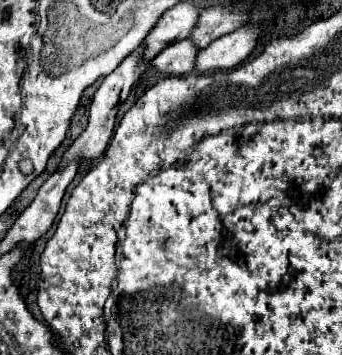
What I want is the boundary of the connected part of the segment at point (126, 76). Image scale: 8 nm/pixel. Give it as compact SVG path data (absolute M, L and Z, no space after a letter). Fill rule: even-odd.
M137 48L133 54L129 54L129 56L103 80L103 84L99 86L99 90L95 92L93 102L91 102L89 126L87 126L87 128L81 132L81 136L67 148L65 156L63 156L61 162L59 162L59 168L67 166L67 164L73 162L73 160L81 160L81 162L83 162L83 160L97 160L97 158L103 156L103 152L105 152L105 148L107 148L107 144L109 144L109 138L111 138L111 134L113 134L113 126L115 126L115 116L117 116L119 104L129 96L133 84L135 84L135 82L141 78L141 74L143 74L145 70L149 70L149 68L151 68L151 64L143 64L143 62L139 60L139 48Z

